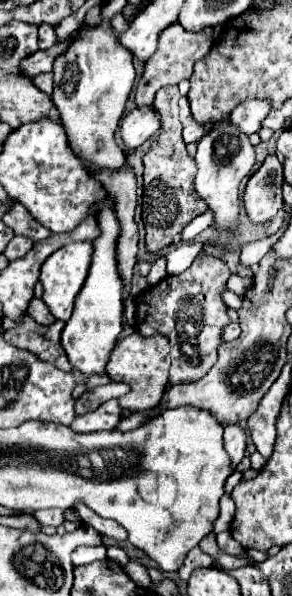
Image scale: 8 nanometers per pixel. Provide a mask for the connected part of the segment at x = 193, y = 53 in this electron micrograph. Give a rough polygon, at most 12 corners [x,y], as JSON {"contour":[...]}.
{"contour":[[180,24],[160,34],[146,62],[136,104],[152,104],[168,84],[192,76],[212,40]]}

